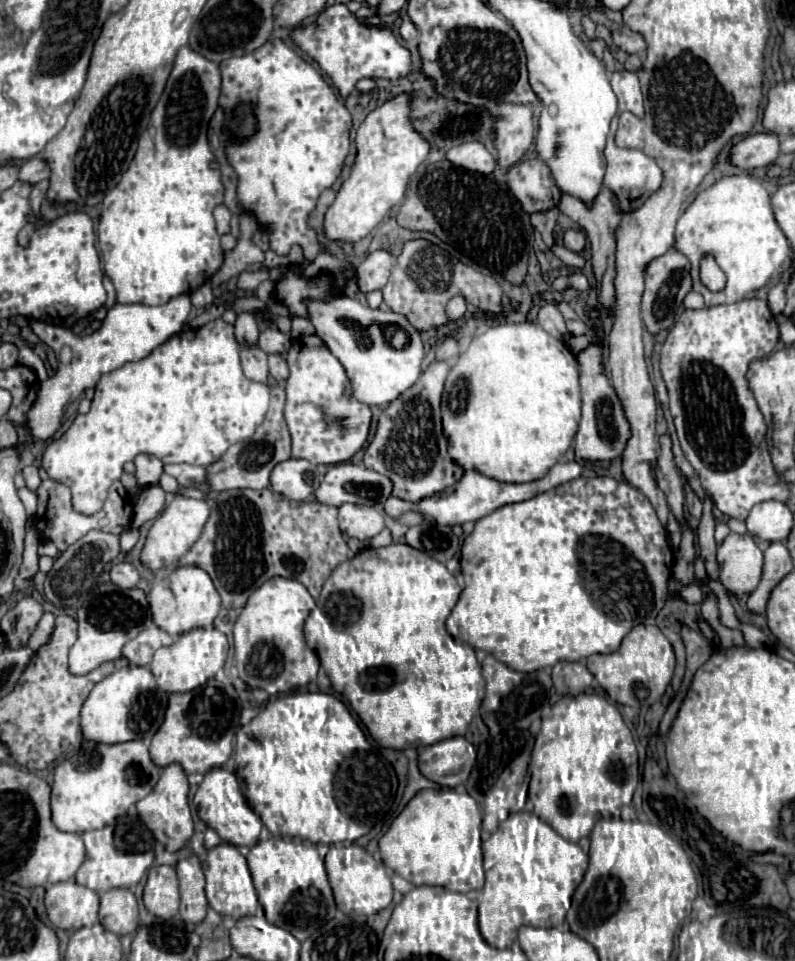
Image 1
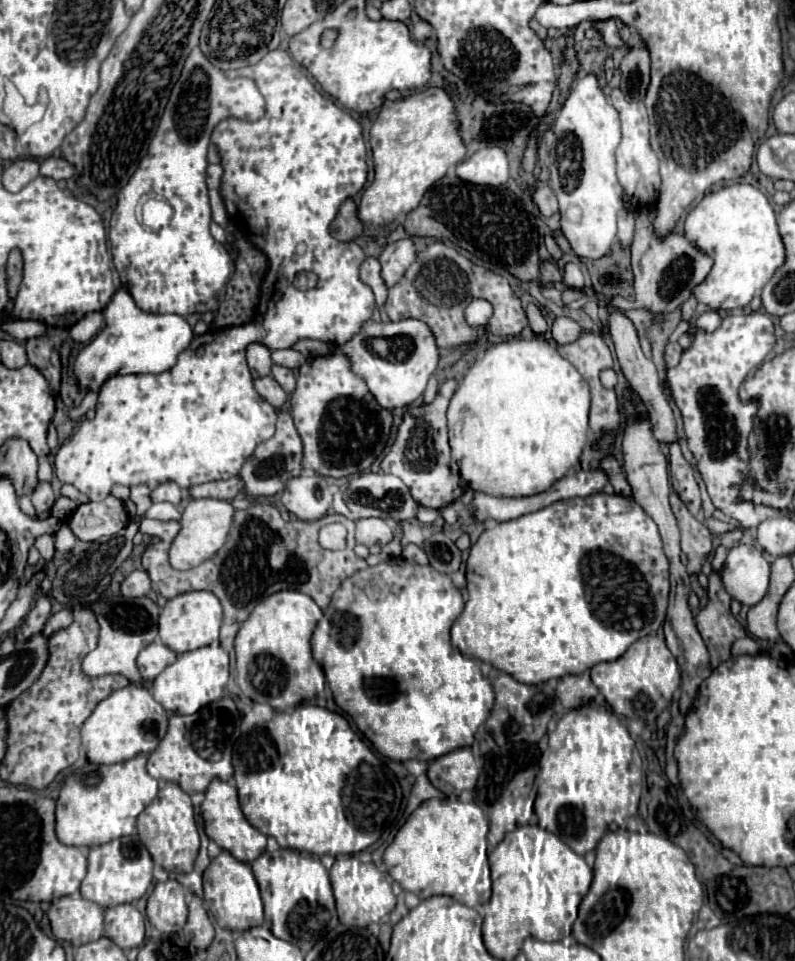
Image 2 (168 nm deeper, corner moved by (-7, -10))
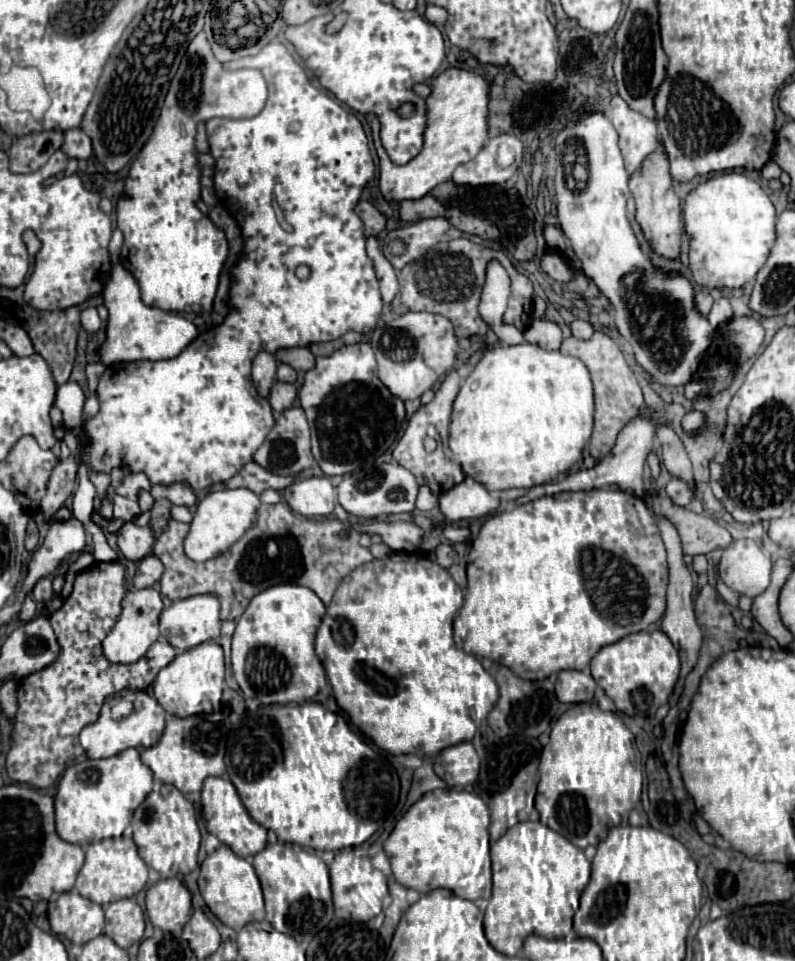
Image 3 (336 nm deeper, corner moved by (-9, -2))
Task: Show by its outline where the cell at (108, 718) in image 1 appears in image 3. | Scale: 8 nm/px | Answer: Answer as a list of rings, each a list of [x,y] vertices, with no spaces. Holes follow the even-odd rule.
[[[121,691],[111,695],[105,701],[99,719],[81,731],[81,745],[89,759],[103,759],[113,757],[129,747],[153,747],[161,737],[163,729],[165,711],[155,697],[147,695],[145,691]]]

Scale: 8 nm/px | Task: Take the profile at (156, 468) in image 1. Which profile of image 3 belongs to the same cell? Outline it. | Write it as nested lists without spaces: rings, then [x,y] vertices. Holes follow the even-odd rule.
[[[171,483],[167,487],[163,485],[151,485],[151,491],[149,491],[155,499],[159,497],[165,497],[169,499],[173,505],[185,505],[185,507],[193,507],[197,503],[197,497],[193,493],[193,489],[185,483]]]

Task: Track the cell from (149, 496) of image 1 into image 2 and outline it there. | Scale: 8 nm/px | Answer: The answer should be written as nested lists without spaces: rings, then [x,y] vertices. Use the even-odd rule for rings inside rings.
[[[153,503],[143,517],[147,517],[147,519],[159,519],[159,521],[169,521],[169,519],[179,521],[181,513],[177,511],[177,507],[173,503]]]

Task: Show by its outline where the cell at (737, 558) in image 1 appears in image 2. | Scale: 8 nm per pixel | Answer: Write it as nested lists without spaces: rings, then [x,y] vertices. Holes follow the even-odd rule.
[[[737,545],[727,553],[721,579],[733,599],[753,607],[767,593],[770,568],[769,561],[759,549],[751,545]]]

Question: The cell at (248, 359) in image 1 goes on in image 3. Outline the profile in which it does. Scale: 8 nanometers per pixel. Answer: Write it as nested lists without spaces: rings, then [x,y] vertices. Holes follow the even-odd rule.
[[[273,383],[273,387],[271,387],[271,395],[269,395],[269,403],[271,403],[271,407],[273,407],[273,411],[287,411],[291,405],[293,405],[293,401],[295,401],[295,397],[297,397],[297,389],[295,389],[295,385],[291,385],[291,383]]]

